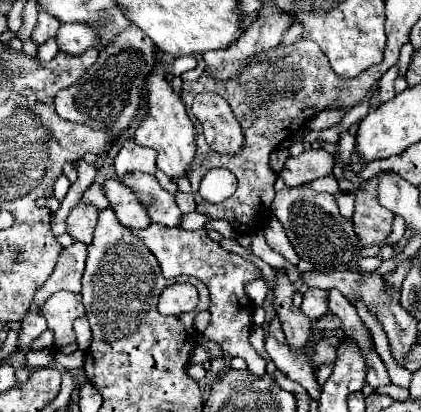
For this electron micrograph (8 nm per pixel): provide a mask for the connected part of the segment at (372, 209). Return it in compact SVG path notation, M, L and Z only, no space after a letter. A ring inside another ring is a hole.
M377 175L367 181L365 191L357 191L353 225L361 243L379 245L391 233L393 213L377 201Z

